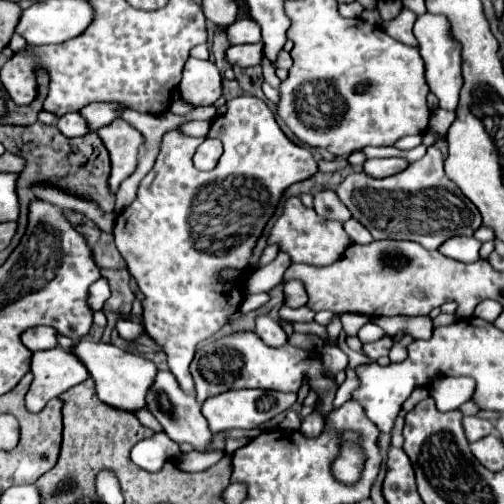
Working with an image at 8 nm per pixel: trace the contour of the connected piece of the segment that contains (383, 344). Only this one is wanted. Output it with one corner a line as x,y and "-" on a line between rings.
384,337
380,341
374,341
374,343
368,343
368,345
362,345
362,351
366,357
370,357
372,361
376,361
378,357
382,355
388,355
388,351
392,349
394,345
394,339
392,337

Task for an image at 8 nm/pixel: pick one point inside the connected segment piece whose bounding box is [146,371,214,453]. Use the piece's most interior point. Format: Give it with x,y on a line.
179,414

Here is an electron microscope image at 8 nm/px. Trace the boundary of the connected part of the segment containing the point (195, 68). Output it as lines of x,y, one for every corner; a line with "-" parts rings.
190,57
178,89
182,99
194,107
214,105
222,95
222,75
212,61

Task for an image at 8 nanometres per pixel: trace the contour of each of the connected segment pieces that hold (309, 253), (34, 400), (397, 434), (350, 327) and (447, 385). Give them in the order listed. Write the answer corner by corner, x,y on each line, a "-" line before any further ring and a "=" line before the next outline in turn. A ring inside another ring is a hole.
292,197
286,201
282,217
276,221
276,225
270,231
268,245
272,243
278,243
280,251
286,251
292,257
292,263
308,263
308,265
324,267
338,261
352,241
346,235
340,221
322,219
316,215
314,209
304,207
298,197
=
54,347
36,351
32,355
34,381
26,395
26,407
34,413
40,411
50,399
62,395
70,387
86,381
90,375
82,361
72,351
=
397,417
395,425
390,433
391,444
395,447
402,448
404,443
404,438
402,435
402,430
404,427
404,419
402,417
=
342,315
340,321
342,321
342,327
344,327
346,335
356,335
358,329
362,325
366,325
370,319
366,315
=
442,377
430,385
430,397
434,397
438,411
454,411
474,395
474,379
470,377

